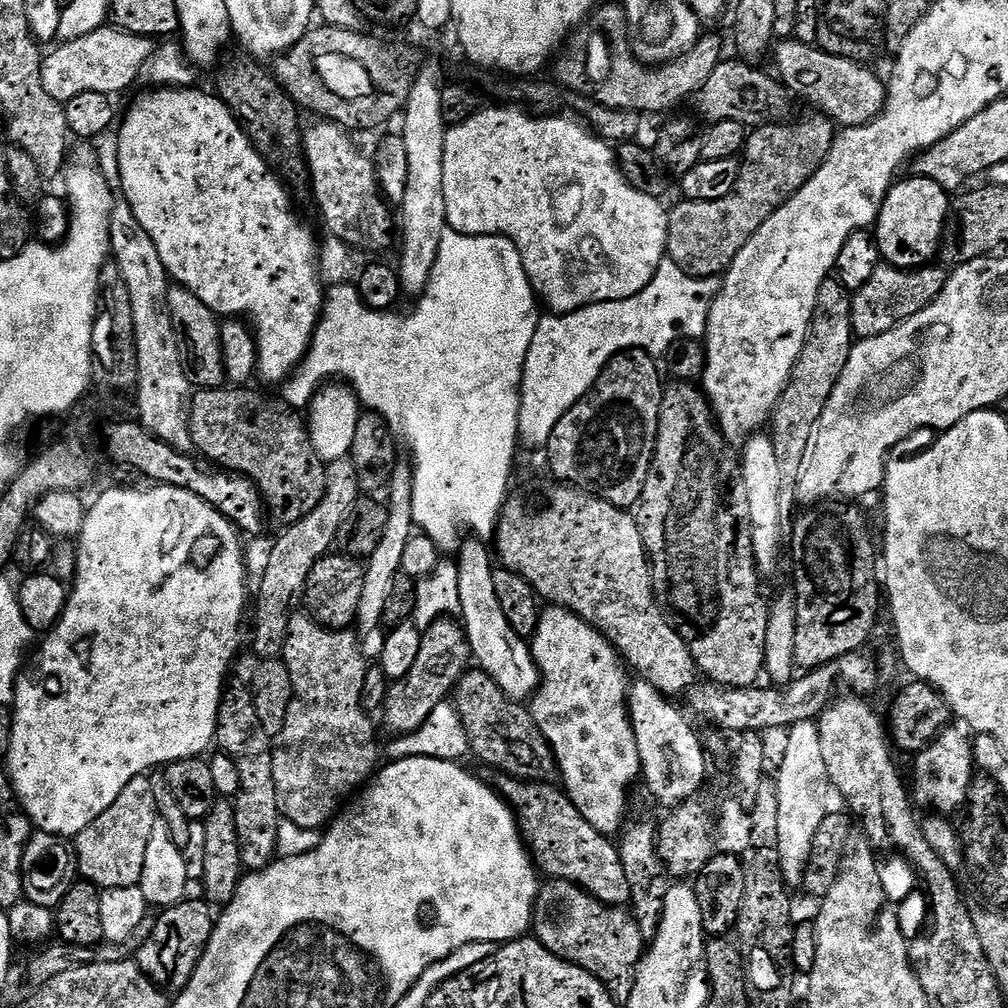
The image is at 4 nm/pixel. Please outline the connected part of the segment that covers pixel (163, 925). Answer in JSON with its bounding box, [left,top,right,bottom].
[134,898,214,993]

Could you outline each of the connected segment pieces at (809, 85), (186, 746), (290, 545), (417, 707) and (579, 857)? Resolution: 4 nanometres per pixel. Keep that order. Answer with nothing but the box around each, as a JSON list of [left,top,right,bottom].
[[774,38,888,129],[6,484,248,838],[252,476,361,661],[384,617,473,737],[494,774,631,906]]

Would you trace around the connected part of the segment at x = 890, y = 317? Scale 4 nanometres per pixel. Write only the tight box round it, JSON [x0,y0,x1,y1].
[851,263,949,338]

